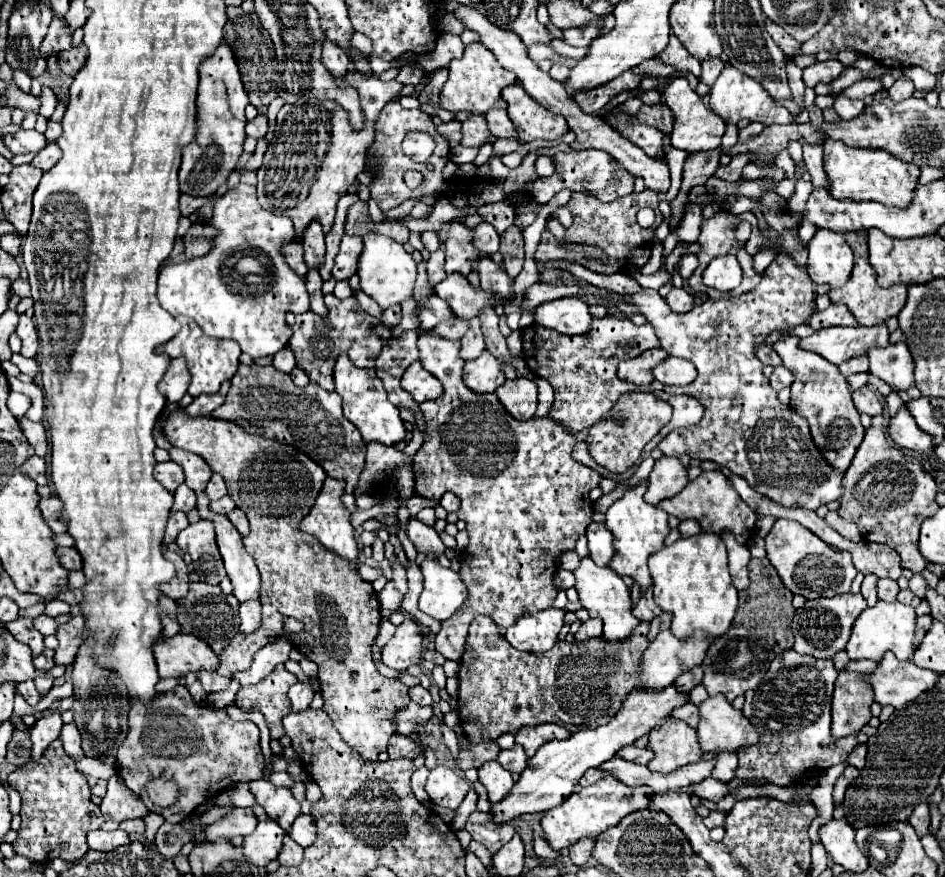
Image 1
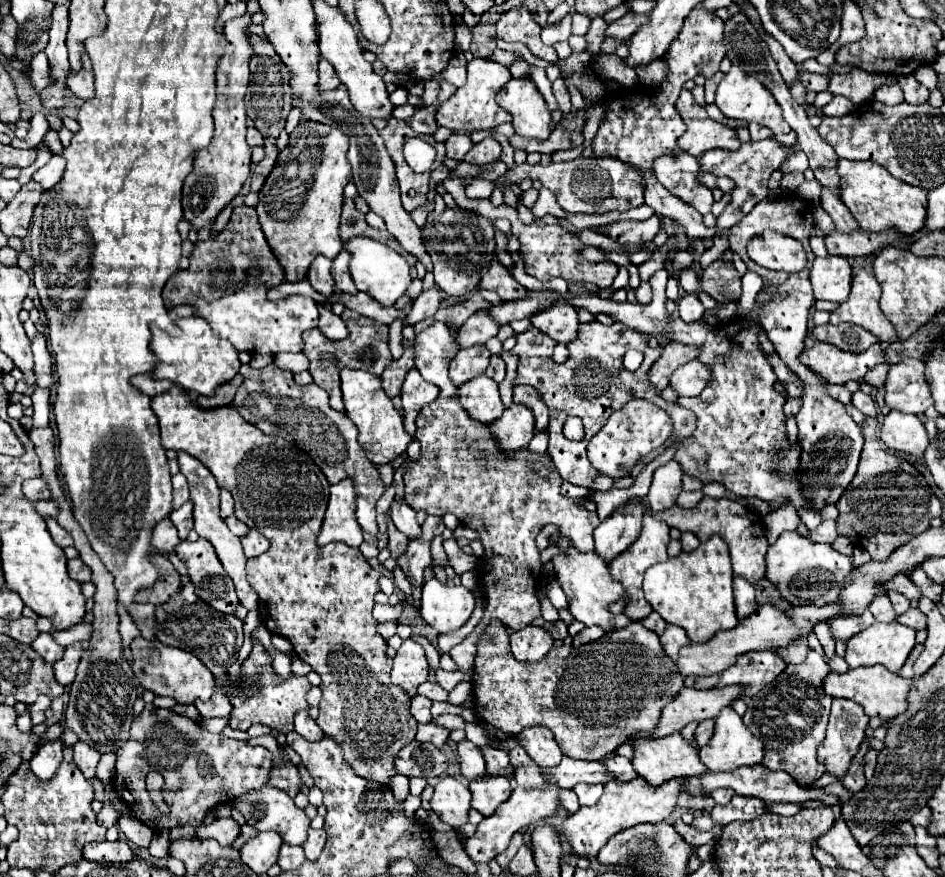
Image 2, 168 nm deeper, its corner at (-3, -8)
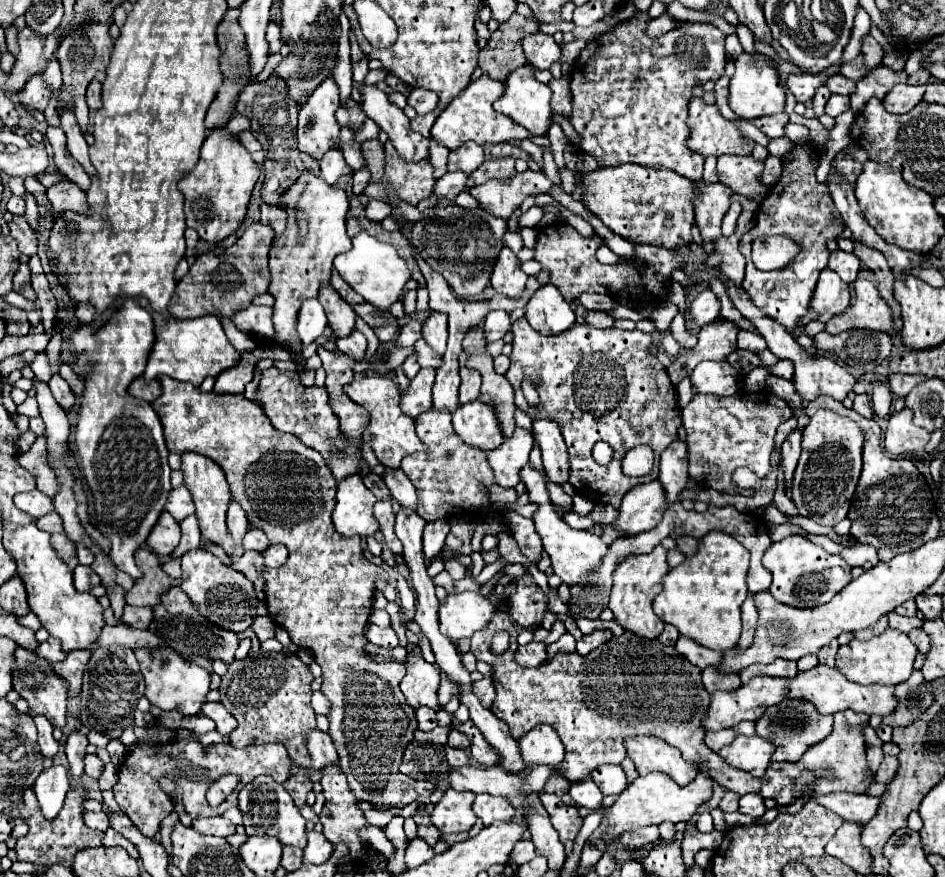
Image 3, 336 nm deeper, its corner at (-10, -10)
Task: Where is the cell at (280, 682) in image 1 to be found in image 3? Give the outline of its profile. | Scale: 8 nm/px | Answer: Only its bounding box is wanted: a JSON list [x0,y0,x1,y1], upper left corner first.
[218,651,316,807]

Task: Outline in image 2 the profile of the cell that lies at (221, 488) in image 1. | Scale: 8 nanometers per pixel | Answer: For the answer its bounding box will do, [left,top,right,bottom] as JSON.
[221,489,233,517]

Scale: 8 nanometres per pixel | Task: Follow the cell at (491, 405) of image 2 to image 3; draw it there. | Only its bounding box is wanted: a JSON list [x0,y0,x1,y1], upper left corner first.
[452,399,504,451]

